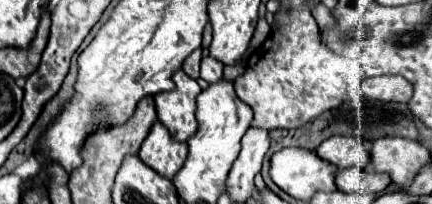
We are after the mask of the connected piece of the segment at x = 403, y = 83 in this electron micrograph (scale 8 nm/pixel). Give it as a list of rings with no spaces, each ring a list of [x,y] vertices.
[[[377,76],[363,82],[363,92],[371,100],[409,102],[413,96],[413,86],[401,76]]]

